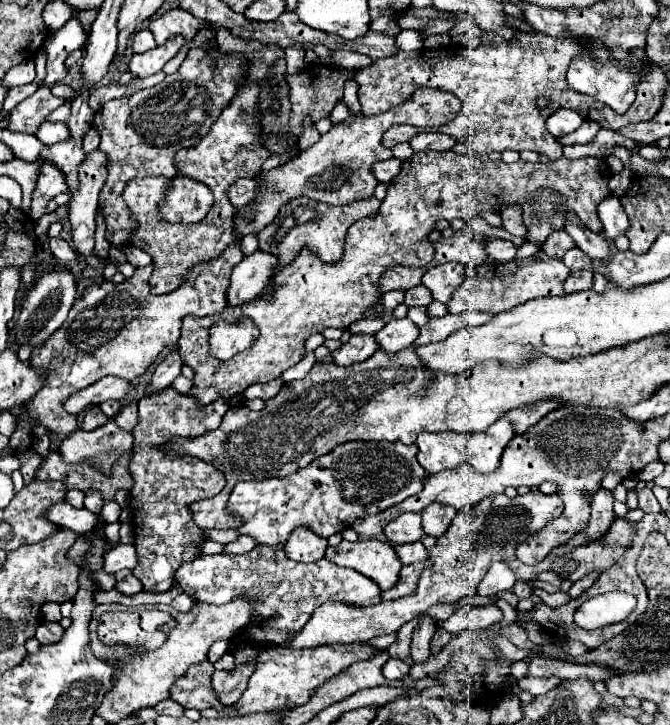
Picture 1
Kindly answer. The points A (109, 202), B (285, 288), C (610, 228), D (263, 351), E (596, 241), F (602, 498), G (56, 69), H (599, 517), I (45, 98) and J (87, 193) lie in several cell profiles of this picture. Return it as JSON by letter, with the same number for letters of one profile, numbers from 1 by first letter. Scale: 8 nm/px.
{"A":1,"B":2,"C":3,"D":2,"E":4,"F":5,"G":6,"H":5,"I":7,"J":8}

